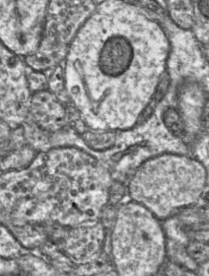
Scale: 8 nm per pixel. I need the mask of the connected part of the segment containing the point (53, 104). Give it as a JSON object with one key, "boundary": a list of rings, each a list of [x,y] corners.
{"boundary":[[[48,89],[32,95],[30,116],[39,127],[48,132],[57,132],[68,126],[66,105]]]}

